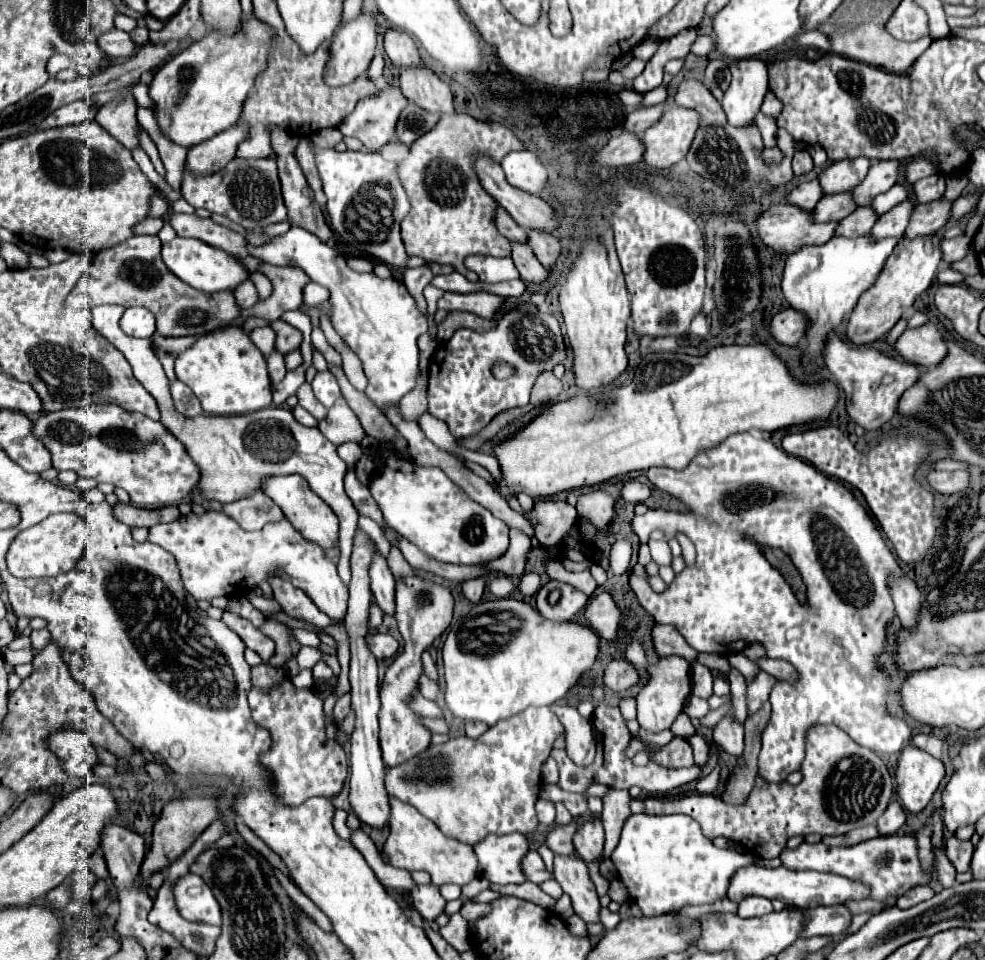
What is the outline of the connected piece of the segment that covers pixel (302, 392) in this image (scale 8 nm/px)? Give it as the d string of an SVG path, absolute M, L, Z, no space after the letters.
M304 383L304 385L298 389L296 397L298 397L298 405L302 405L308 413L312 413L318 421L320 421L320 419L324 419L326 409L324 409L324 407L322 407L322 403L314 397L310 383Z

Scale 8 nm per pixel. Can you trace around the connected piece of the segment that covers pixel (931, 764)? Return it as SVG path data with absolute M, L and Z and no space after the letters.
M908 745L902 749L896 771L896 783L898 797L908 811L912 813L922 811L930 803L942 777L944 765L940 759L932 757L930 753L918 747Z

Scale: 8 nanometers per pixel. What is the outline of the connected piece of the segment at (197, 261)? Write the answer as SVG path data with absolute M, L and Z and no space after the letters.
M176 237L174 241L162 247L162 259L176 277L180 277L184 283L204 293L218 293L218 291L228 291L228 289L234 291L240 283L244 283L250 277L250 273L244 269L244 265L238 259L234 259L226 251L220 251L200 239Z

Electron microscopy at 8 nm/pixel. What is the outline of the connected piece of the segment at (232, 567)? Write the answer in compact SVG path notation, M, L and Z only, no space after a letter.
M190 513L172 523L150 527L148 541L164 547L176 557L184 587L194 599L210 601L220 595L228 597L246 593L268 577L280 575L280 579L302 589L316 607L334 621L334 625L344 623L348 587L338 577L336 563L326 557L322 547L308 543L300 533L296 533L288 519L265 525L263 531L244 531L224 513Z

